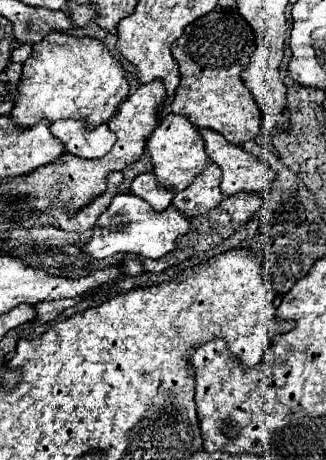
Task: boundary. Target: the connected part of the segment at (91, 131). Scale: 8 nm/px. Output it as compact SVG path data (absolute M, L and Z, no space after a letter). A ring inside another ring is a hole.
M57 120L51 124L51 134L59 138L69 154L81 158L101 158L115 144L115 132L101 126L89 126L85 120Z

